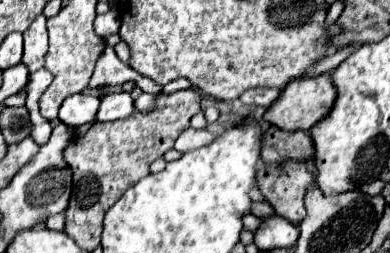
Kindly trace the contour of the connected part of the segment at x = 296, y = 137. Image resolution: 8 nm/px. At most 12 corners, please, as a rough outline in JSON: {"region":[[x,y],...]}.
{"region":[[271,126],[263,136],[265,164],[313,162],[313,138],[305,130]]}

